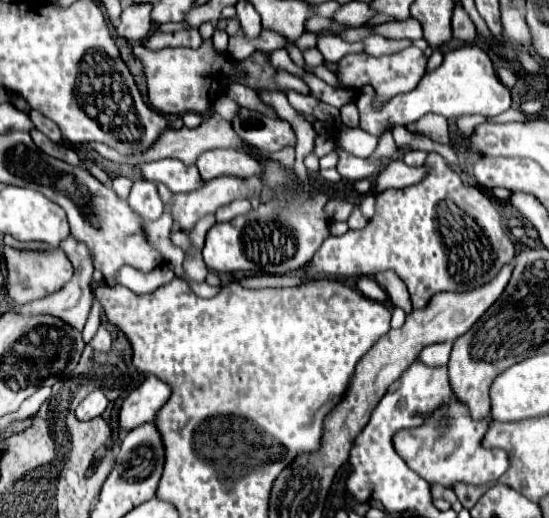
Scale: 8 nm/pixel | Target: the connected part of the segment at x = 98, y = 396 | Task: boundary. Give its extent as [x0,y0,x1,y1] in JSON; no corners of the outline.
[76,390,108,422]

